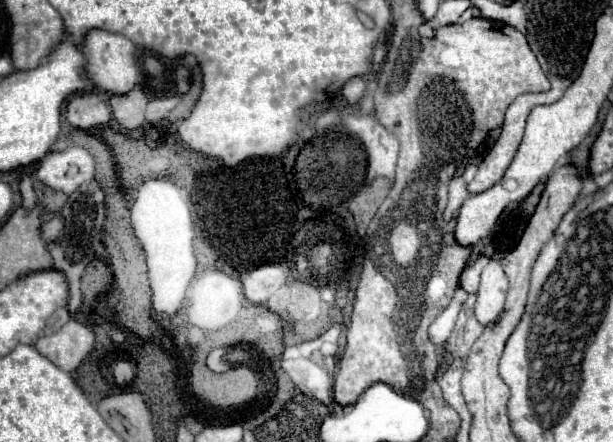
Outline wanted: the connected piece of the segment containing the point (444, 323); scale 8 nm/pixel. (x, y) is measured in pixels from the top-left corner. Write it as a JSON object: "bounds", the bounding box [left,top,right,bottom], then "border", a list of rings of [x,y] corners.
{"bounds":[430,287,468,347],"border":[[[458,287],[458,291],[454,293],[450,305],[448,305],[448,307],[442,311],[442,315],[430,325],[430,339],[432,339],[432,343],[434,343],[436,347],[442,347],[442,343],[446,343],[446,339],[450,337],[452,327],[454,327],[454,323],[456,323],[456,317],[458,317],[458,313],[460,313],[460,309],[462,309],[462,305],[464,305],[466,299],[468,299],[468,293],[466,293],[462,287]]]}

